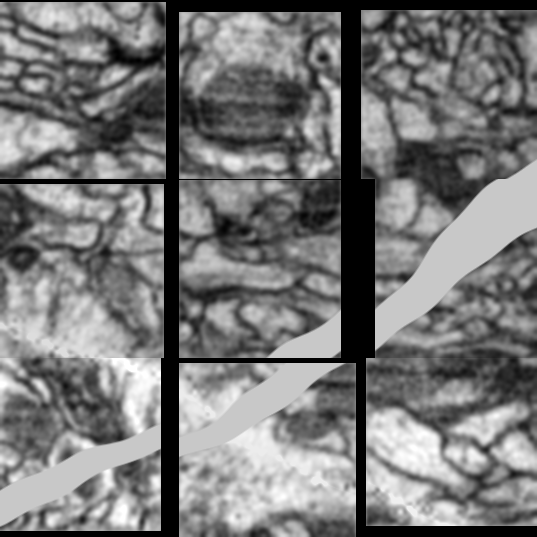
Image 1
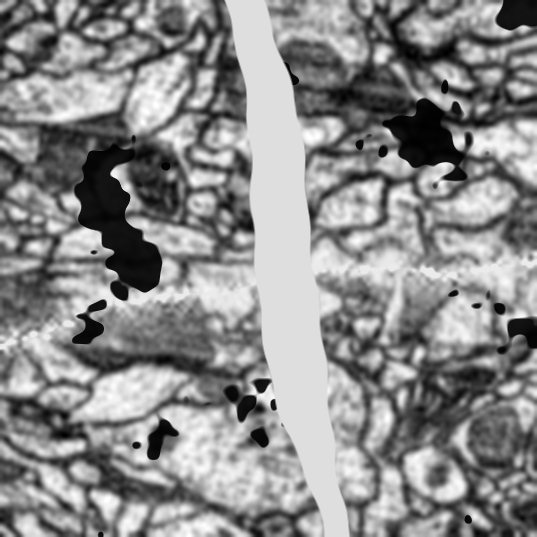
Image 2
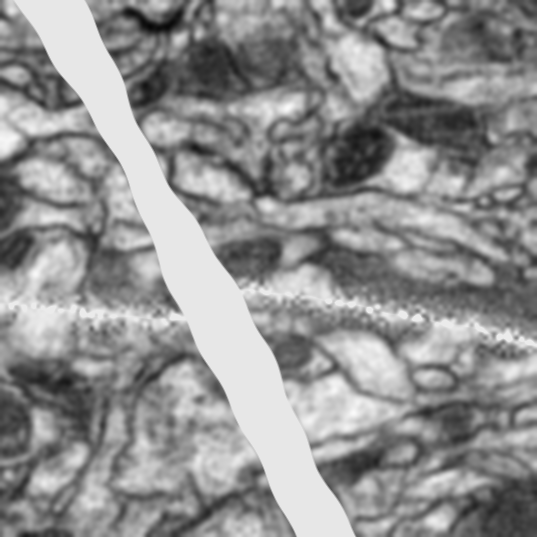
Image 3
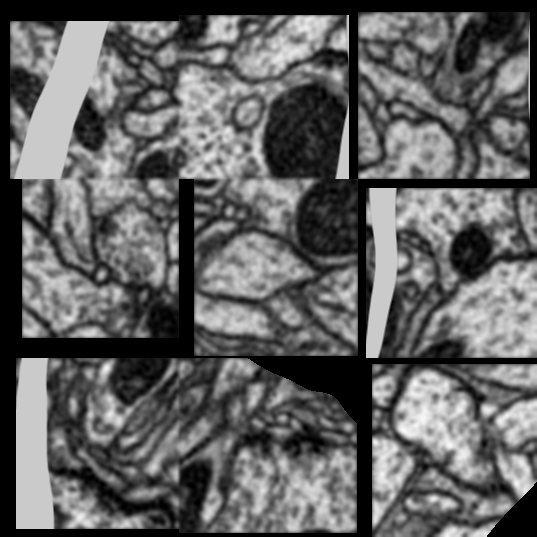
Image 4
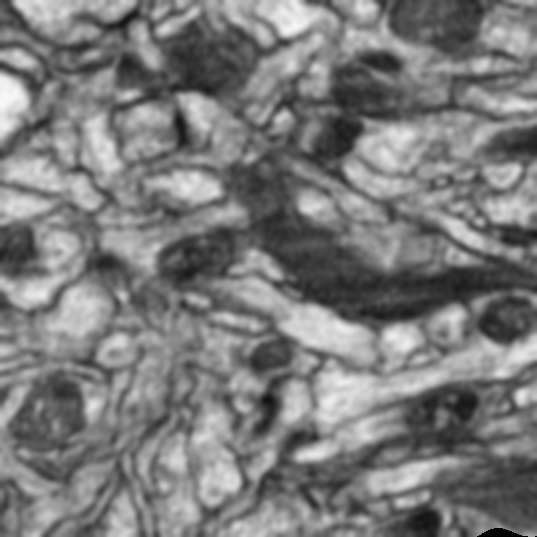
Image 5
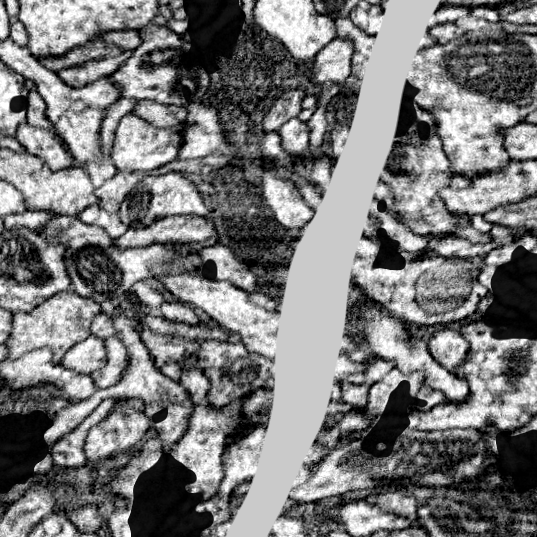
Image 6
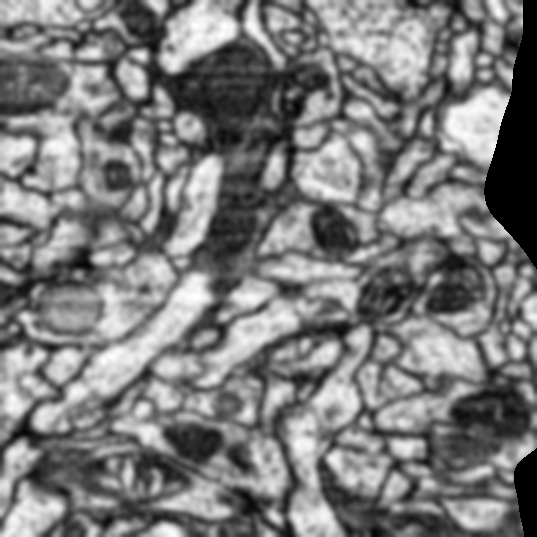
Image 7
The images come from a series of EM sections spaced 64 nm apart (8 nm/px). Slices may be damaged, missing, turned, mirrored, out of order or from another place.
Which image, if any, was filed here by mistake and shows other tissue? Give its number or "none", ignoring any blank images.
4

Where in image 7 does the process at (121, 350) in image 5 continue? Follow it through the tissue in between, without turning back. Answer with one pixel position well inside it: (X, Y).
(395, 384)

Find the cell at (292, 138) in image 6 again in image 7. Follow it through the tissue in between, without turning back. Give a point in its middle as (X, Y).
(169, 159)

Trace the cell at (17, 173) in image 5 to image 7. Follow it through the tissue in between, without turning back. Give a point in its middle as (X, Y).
(438, 215)

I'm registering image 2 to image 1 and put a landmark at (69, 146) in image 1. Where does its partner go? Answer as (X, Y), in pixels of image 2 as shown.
(476, 151)

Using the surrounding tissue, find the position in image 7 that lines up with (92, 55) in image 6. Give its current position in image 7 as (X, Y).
(371, 84)

